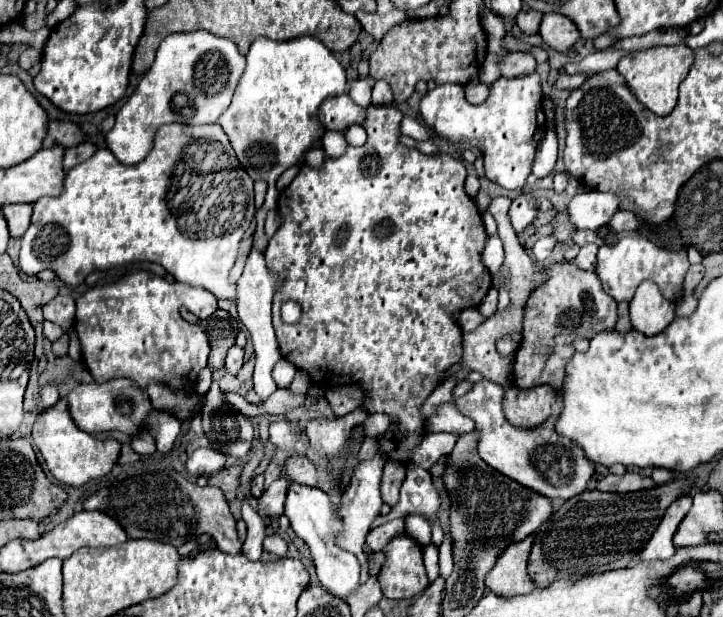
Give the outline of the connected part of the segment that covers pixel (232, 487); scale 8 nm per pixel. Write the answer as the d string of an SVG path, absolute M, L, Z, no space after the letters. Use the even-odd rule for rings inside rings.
M236 463L228 469L222 469L214 475L208 477L208 483L222 489L222 493L226 495L226 501L232 501L234 495L236 495L236 489L238 489L238 477L240 477L240 471L242 471L242 463Z

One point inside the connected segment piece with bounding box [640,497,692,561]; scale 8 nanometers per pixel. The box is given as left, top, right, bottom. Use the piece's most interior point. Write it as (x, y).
(660, 546)

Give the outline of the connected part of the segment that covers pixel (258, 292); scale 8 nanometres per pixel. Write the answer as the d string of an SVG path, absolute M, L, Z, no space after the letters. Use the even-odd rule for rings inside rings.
M252 247L250 257L246 261L246 267L244 267L244 273L238 279L238 301L236 301L236 307L238 307L238 315L240 315L242 323L250 331L252 343L254 343L256 367L254 367L254 379L252 381L254 381L254 391L256 391L256 395L260 395L262 401L266 401L276 391L276 383L274 383L274 379L272 379L270 373L272 373L272 367L276 365L276 361L282 359L282 353L280 353L278 343L276 343L274 327L272 327L272 315L270 315L272 297L278 291L278 287L280 287L280 277L266 267L264 255L258 253Z

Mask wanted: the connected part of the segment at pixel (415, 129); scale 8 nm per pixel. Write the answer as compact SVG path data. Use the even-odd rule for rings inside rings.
M404 117L402 121L400 121L400 131L404 133L404 135L408 135L408 137L412 137L412 139L430 139L430 135L428 135L428 129L424 127L424 125L420 125L416 119L412 119L412 117Z

